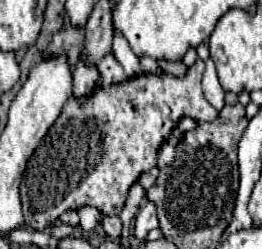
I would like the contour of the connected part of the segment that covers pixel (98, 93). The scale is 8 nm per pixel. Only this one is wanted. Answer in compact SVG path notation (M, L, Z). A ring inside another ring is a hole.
M196 60L196 64L188 68L188 74L184 78L176 78L170 74L162 76L142 74L124 84L114 84L110 88L96 88L94 94L86 100L70 98L62 114L52 124L52 128L48 130L48 134L44 136L44 140L40 142L40 146L36 148L34 156L28 162L20 186L26 228L46 230L46 226L52 226L62 212L78 210L82 206L94 206L106 216L120 214L128 198L130 186L140 178L142 172L156 166L158 150L166 142L170 132L178 126L178 120L188 116L198 122L210 122L218 116L218 112L204 98L202 74L204 74L204 62Z

